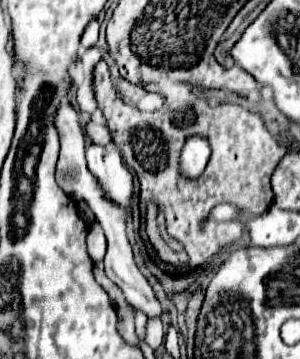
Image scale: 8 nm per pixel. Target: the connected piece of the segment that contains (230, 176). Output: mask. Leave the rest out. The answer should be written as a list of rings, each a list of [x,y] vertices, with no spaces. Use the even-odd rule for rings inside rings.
[[[94,68],[94,86],[98,106],[108,120],[114,142],[120,146],[126,166],[134,170],[140,182],[142,204],[146,200],[156,200],[164,208],[166,230],[184,246],[192,268],[206,264],[210,256],[242,238],[242,220],[208,220],[208,214],[214,206],[226,202],[248,214],[262,214],[270,208],[270,176],[280,162],[280,146],[270,138],[260,116],[242,106],[226,104],[222,114],[216,110],[216,118],[212,116],[212,126],[202,126],[202,118],[198,118],[198,106],[194,106],[196,110],[188,106],[182,106],[182,110],[178,110],[178,106],[164,106],[156,112],[138,112],[134,106],[122,106],[122,100],[116,96],[112,78],[106,74],[106,70],[96,72]],[[122,108],[128,116],[122,116]],[[194,134],[200,134],[210,142],[212,154],[200,178],[184,178],[178,172],[178,154],[186,138]]]

